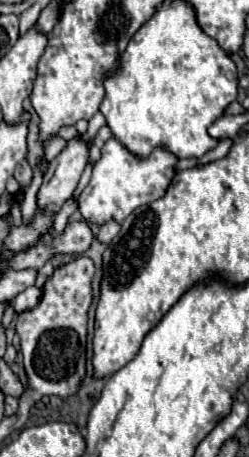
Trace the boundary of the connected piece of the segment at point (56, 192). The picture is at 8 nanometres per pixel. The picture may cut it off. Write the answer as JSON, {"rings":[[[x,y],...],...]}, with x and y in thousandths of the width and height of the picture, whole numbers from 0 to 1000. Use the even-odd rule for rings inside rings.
{"rings":[[[309,300],[285,304],[213,352],[197,352],[173,379],[173,400],[149,422],[149,457],[165,466],[221,470],[253,453],[253,444],[293,427],[341,370],[349,344],[357,322]]]}

